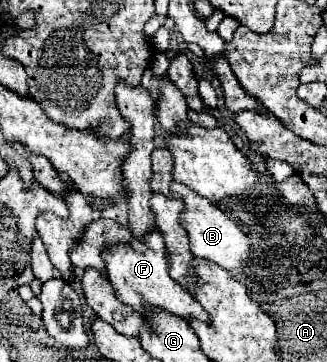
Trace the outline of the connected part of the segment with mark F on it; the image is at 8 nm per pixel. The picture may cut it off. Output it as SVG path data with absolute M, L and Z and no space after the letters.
M159 231L147 235L145 239L131 239L131 245L115 245L115 249L103 253L105 265L107 265L107 279L111 281L119 301L141 313L145 319L151 317L151 311L147 309L157 307L163 309L175 317L183 319L197 319L209 325L209 317L203 311L203 307L193 299L193 295L185 289L181 289L171 277L169 277L169 261L167 261L167 247L163 245L163 237L159 237Z

